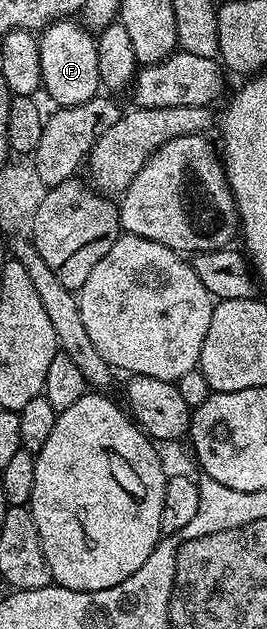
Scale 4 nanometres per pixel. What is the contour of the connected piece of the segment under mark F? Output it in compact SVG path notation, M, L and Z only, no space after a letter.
M61 17L48 24L38 35L42 61L42 91L53 99L56 107L82 105L102 91L98 77L98 49L93 32L85 29L79 22L72 22L76 21Z

